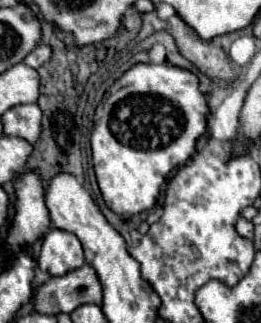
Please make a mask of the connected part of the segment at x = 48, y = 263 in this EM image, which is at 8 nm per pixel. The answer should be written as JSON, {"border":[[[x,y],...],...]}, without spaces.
{"border":[[[58,228],[50,230],[42,240],[42,250],[38,256],[38,268],[50,276],[64,276],[66,272],[80,268],[84,264],[84,250],[80,240]]]}

